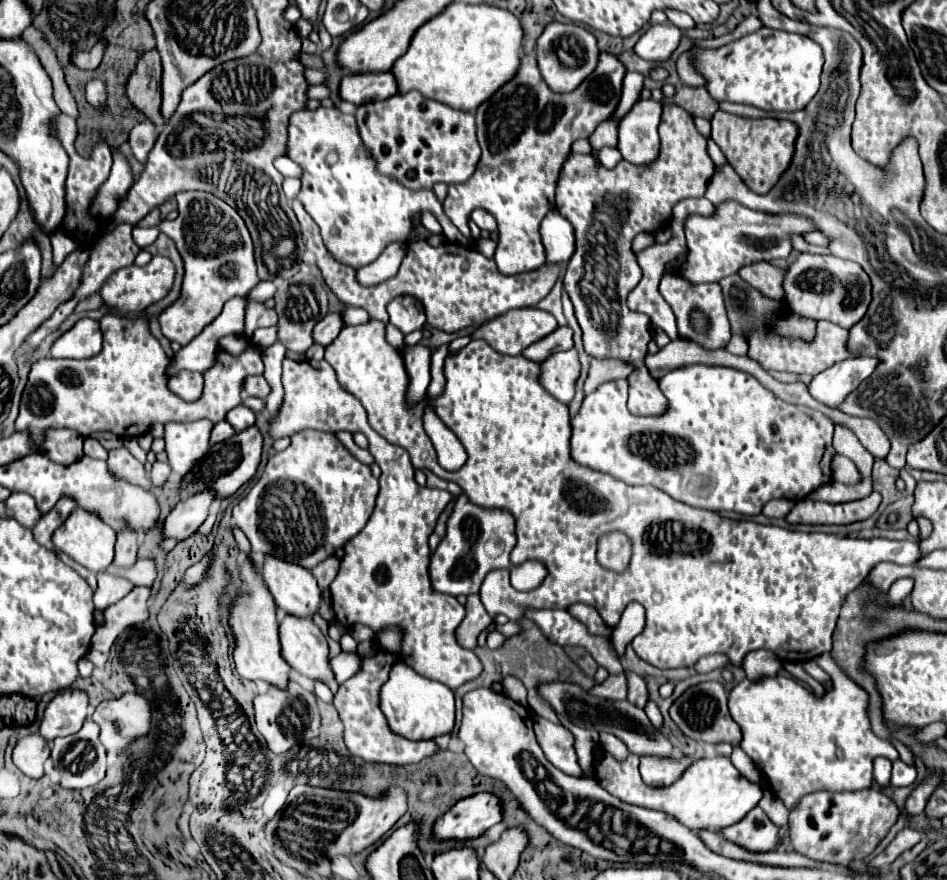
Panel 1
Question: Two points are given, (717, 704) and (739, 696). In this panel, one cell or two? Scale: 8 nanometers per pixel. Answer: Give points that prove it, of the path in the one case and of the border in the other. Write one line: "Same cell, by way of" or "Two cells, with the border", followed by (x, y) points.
Two cells, with the border (728, 692), (728, 709), (730, 715), (733, 717), (733, 720), (741, 727), (742, 730), (742, 740), (739, 746)

